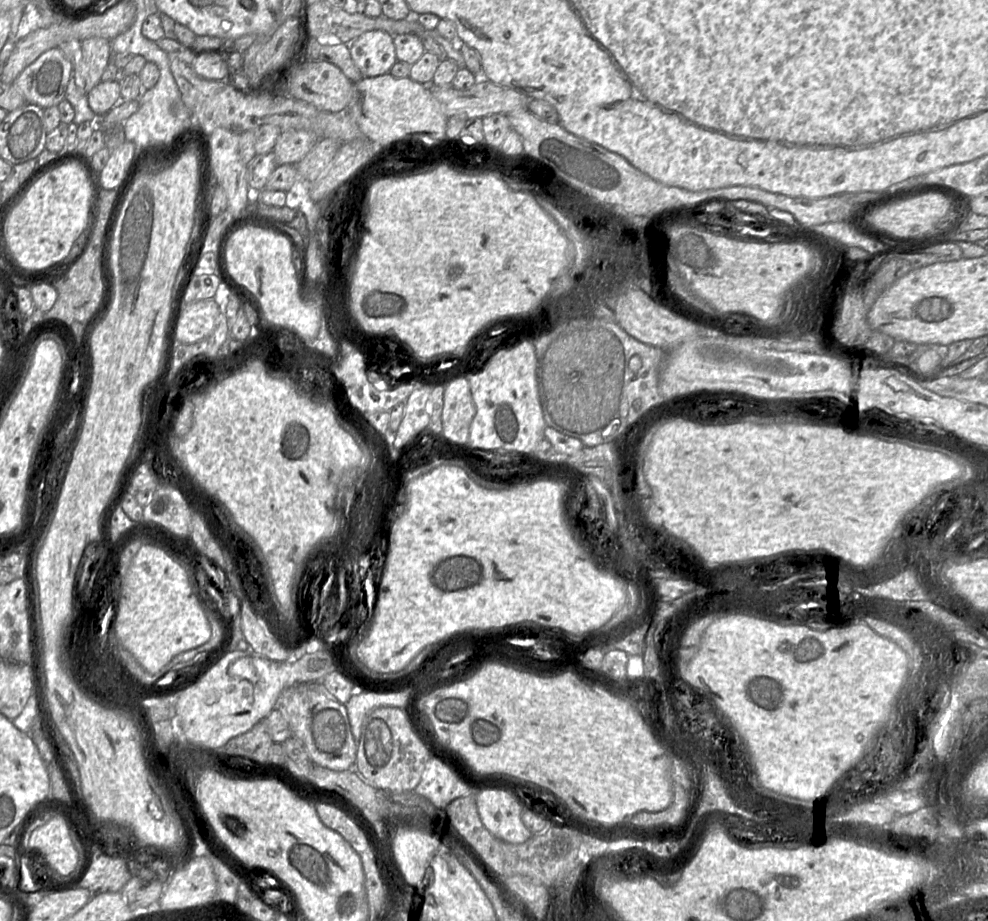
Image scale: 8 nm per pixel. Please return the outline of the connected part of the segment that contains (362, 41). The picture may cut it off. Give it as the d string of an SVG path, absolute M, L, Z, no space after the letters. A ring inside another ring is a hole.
M371 30L349 45L351 58L363 78L386 74L397 61L393 37L385 31Z

